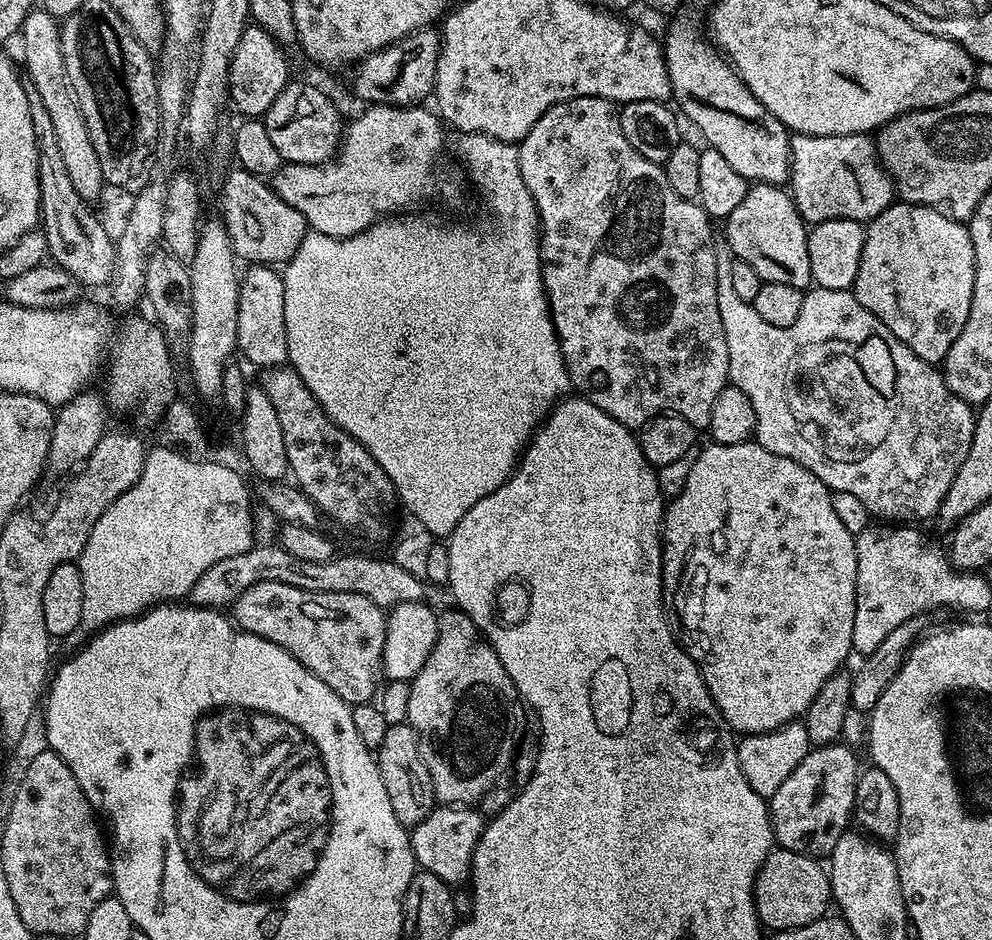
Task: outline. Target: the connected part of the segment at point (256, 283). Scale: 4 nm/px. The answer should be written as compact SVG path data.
M252 264L240 276L238 294L238 334L236 347L252 364L271 366L288 359L286 322L284 321L284 278L275 267Z

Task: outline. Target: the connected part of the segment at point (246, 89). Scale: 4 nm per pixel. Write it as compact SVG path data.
M255 26L245 27L244 33L242 34L242 38L238 38L238 46L234 46L234 52L232 54L232 61L230 62L229 70L228 70L228 87L226 89L227 99L232 100L232 104L237 108L241 113L239 114L244 118L260 118L263 117L264 113L270 110L270 106L274 102L274 98L278 98L278 94L283 90L283 88L289 84L290 76L288 76L286 72L286 64L284 62L283 56L280 54L282 52L281 47L276 44L276 42L272 39L272 36L266 34L264 30Z

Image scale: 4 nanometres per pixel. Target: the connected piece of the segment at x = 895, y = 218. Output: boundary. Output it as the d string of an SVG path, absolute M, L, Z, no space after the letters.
M893 202L882 214L867 221L862 246L862 262L858 262L858 274L851 291L918 358L927 364L939 365L950 354L954 338L962 334L966 318L970 314L970 298L974 294L976 259L974 246L967 227L961 221L935 207L926 204Z

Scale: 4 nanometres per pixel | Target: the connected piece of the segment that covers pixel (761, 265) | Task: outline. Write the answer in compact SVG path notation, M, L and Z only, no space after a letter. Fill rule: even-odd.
M753 183L746 198L726 218L728 244L735 259L754 266L763 283L786 282L790 286L807 289L812 284L810 250L806 222L796 209L791 195L774 184Z

